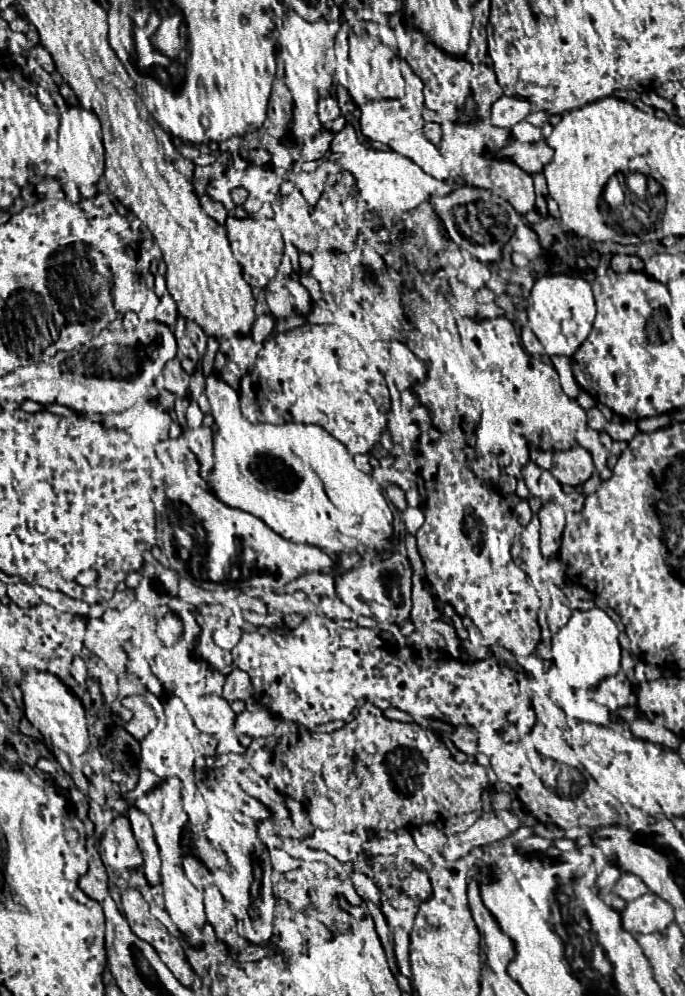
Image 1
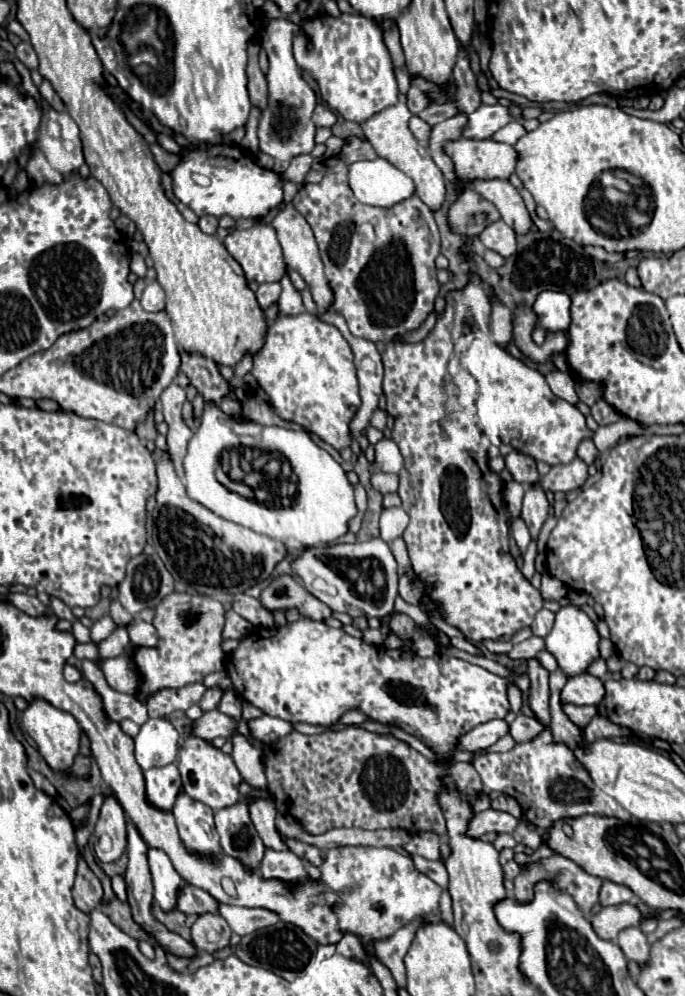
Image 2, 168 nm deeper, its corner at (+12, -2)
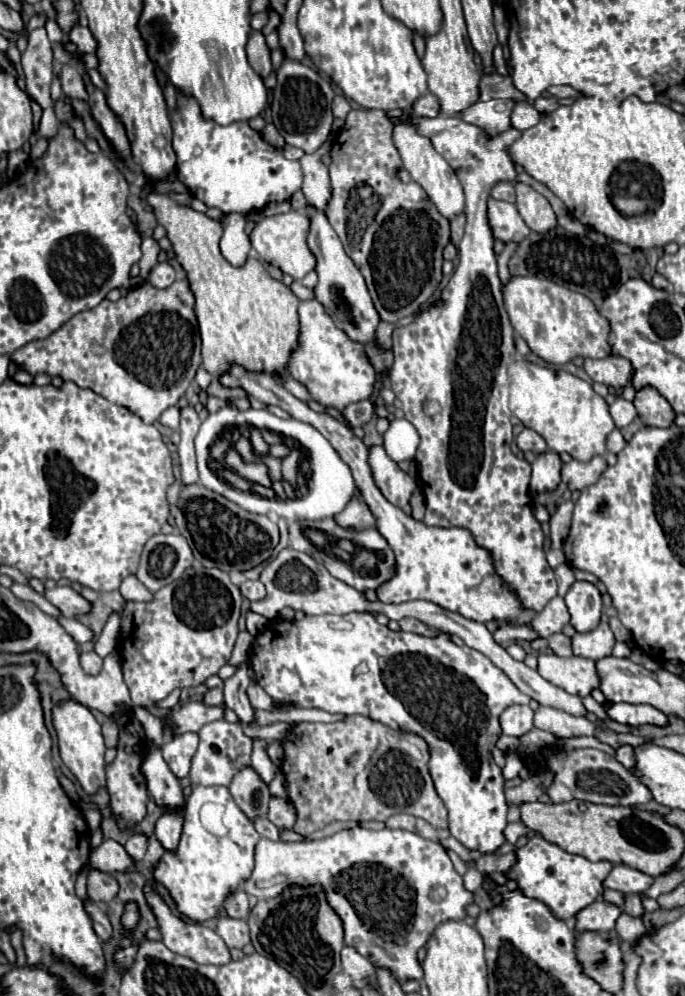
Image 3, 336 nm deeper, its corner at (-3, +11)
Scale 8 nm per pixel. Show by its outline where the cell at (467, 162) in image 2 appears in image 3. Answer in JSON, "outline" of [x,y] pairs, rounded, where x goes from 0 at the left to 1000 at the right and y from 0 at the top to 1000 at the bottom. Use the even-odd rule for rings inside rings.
{"outline":[[[638,116],[638,118],[606,118],[603,120],[612,129],[612,133],[618,137],[623,137],[635,151],[655,163],[655,167],[664,171],[670,183],[676,185],[676,191],[679,191],[679,217],[682,217],[682,227],[679,227],[679,237],[673,241],[673,247],[670,247],[670,267],[661,275],[661,279],[655,281],[653,289],[647,291],[644,299],[650,301],[650,305],[644,309],[632,307],[629,311],[623,313],[615,313],[609,317],[606,323],[594,325],[594,327],[585,327],[585,329],[577,329],[574,331],[574,357],[577,357],[577,363],[574,363],[574,369],[571,369],[571,376],[568,376],[568,384],[571,384],[571,390],[577,394],[577,398],[588,404],[588,414],[591,414],[591,420],[609,430],[612,438],[615,438],[615,446],[612,446],[612,452],[609,452],[609,470],[612,470],[612,490],[618,492],[618,498],[620,498],[620,508],[623,508],[623,514],[620,514],[620,520],[618,524],[623,528],[641,528],[641,530],[679,530],[691,536],[696,548],[708,550],[717,558],[717,564],[720,564],[720,570],[726,574],[728,580],[734,580],[734,584],[743,588],[743,592],[752,594],[761,610],[769,610],[769,612],[778,612],[778,614],[790,614],[796,610],[796,606],[813,598],[813,584],[810,584],[810,578],[807,578],[807,572],[801,570],[799,562],[796,562],[796,554],[793,554],[793,534],[790,534],[790,526],[781,522],[778,518],[778,510],[775,510],[775,500],[772,500],[772,482],[775,482],[775,466],[769,462],[761,462],[755,460],[749,454],[746,454],[746,442],[749,442],[749,434],[746,434],[746,424],[743,424],[743,412],[740,412],[740,398],[743,398],[743,380],[740,380],[740,367],[743,363],[749,361],[749,339],[752,339],[752,333],[749,333],[749,327],[743,323],[743,315],[737,311],[737,305],[734,305],[734,285],[726,277],[726,261],[723,261],[723,253],[720,253],[720,233],[717,233],[717,227],[714,227],[714,221],[711,221],[711,201],[714,201],[714,193],[720,189],[720,185],[726,183],[734,183],[734,181],[752,181],[755,179],[755,173],[752,173],[752,163],[746,159],[746,145],[761,137],[758,131],[752,129],[743,129],[731,135],[711,135],[705,129],[699,127],[691,127],[691,124],[682,124],[676,120],[670,120],[670,116]]]}

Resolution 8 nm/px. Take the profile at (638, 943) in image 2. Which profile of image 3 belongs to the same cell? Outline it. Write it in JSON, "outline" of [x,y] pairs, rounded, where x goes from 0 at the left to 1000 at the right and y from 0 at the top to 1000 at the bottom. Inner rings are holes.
{"outline":[[[915,898],[912,900],[912,918],[918,918],[918,920],[924,920],[924,922],[936,922],[939,920],[939,916],[942,916],[942,912],[939,912],[939,908],[936,908],[936,900],[930,900],[930,898]]]}

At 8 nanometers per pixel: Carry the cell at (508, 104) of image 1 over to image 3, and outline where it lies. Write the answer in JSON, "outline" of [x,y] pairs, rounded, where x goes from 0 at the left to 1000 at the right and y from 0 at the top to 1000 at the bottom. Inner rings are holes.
{"outline":[[[714,100],[714,102],[693,102],[691,106],[679,108],[670,116],[705,129],[711,135],[737,133],[746,127],[746,112],[752,102],[749,100]]]}

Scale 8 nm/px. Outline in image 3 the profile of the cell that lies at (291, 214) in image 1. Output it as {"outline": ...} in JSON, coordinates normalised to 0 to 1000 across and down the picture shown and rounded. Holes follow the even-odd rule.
{"outline":[[[448,207],[451,215],[451,235],[448,235],[448,245],[463,259],[463,275],[466,283],[460,287],[460,299],[477,309],[477,315],[489,321],[489,327],[507,333],[512,341],[521,341],[527,345],[536,345],[547,337],[547,329],[553,325],[553,315],[547,313],[547,307],[542,305],[542,297],[536,293],[533,281],[527,273],[518,269],[512,259],[501,253],[495,237],[489,237],[489,231],[483,229],[474,213],[463,211],[460,207]]]}

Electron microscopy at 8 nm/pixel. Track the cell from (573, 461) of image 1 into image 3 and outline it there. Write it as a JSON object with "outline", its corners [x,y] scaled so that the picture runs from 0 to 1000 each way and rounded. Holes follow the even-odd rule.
{"outline":[[[869,458],[860,464],[834,462],[831,466],[822,466],[819,480],[831,488],[831,492],[848,492],[869,486],[869,482],[880,476],[883,470],[886,470],[886,464],[880,458]]]}

